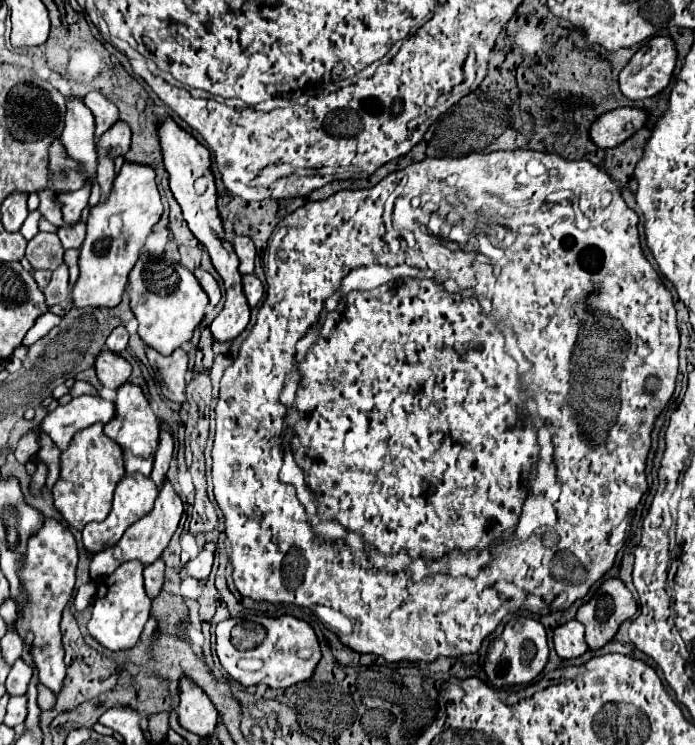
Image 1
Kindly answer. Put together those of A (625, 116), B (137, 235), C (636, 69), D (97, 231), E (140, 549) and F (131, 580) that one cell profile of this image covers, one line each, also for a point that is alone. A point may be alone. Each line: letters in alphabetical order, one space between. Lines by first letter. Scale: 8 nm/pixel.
A
B D
C
E
F

